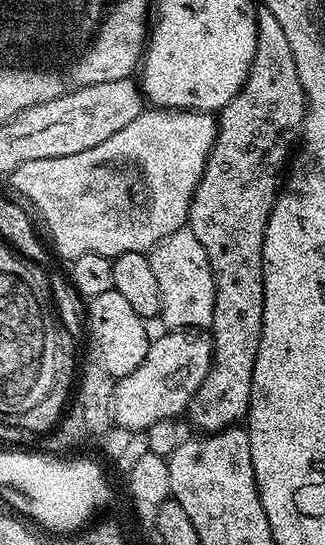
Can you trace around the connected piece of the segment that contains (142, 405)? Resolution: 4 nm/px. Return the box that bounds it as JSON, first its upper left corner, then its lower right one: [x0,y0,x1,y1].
[113,329,215,433]

